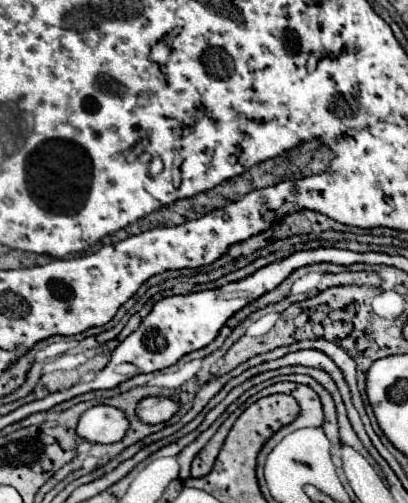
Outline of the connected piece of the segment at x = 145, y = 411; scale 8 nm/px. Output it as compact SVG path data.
M148 396L140 400L136 408L136 416L144 424L162 424L172 418L172 414L178 410L178 402L162 396Z

